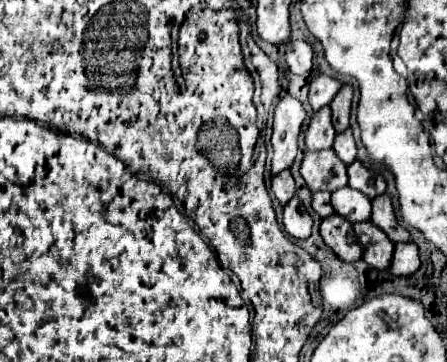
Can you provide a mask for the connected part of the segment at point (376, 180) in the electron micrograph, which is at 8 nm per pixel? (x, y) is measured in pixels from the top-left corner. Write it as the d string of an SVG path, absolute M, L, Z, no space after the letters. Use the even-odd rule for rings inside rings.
M358 159L348 167L348 185L352 189L362 191L366 197L376 199L378 195L382 195L386 191L386 181L382 175L366 169Z

